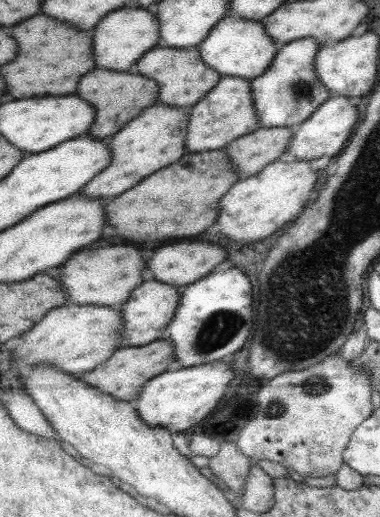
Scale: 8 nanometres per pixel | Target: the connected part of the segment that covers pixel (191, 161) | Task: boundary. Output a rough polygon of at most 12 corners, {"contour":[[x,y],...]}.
{"contour":[[226,148],[186,152],[108,202],[136,242],[196,236],[242,176]]}

